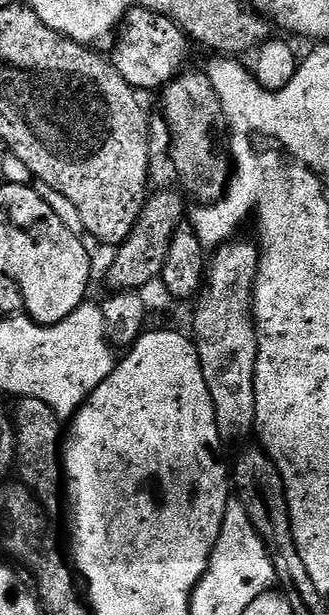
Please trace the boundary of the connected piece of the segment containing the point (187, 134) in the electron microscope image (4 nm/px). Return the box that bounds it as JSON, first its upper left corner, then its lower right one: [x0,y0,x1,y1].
[161,70,232,205]

